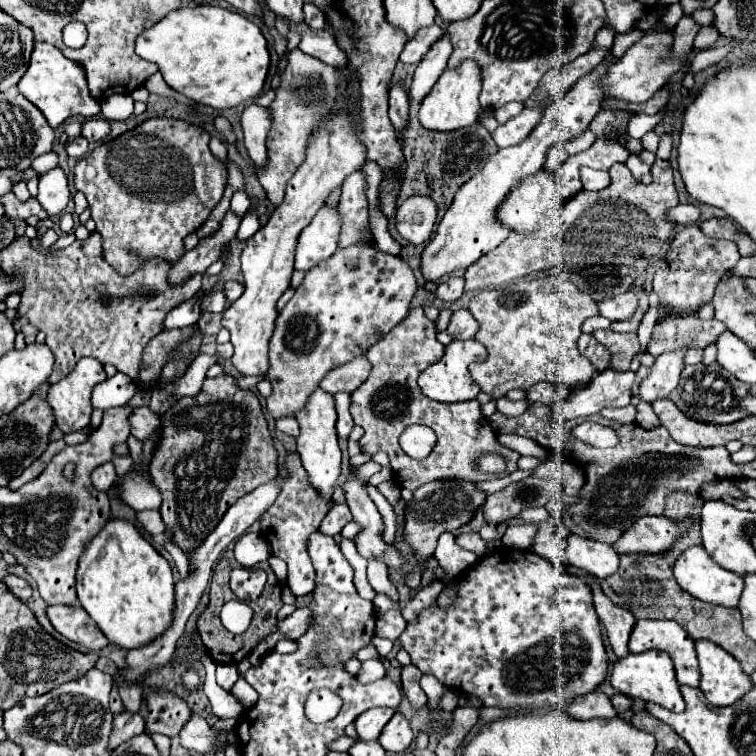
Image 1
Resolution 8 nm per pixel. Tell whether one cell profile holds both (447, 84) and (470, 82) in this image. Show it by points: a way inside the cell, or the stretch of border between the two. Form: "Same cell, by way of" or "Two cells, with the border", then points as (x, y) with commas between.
Same cell, by way of (458, 85)

